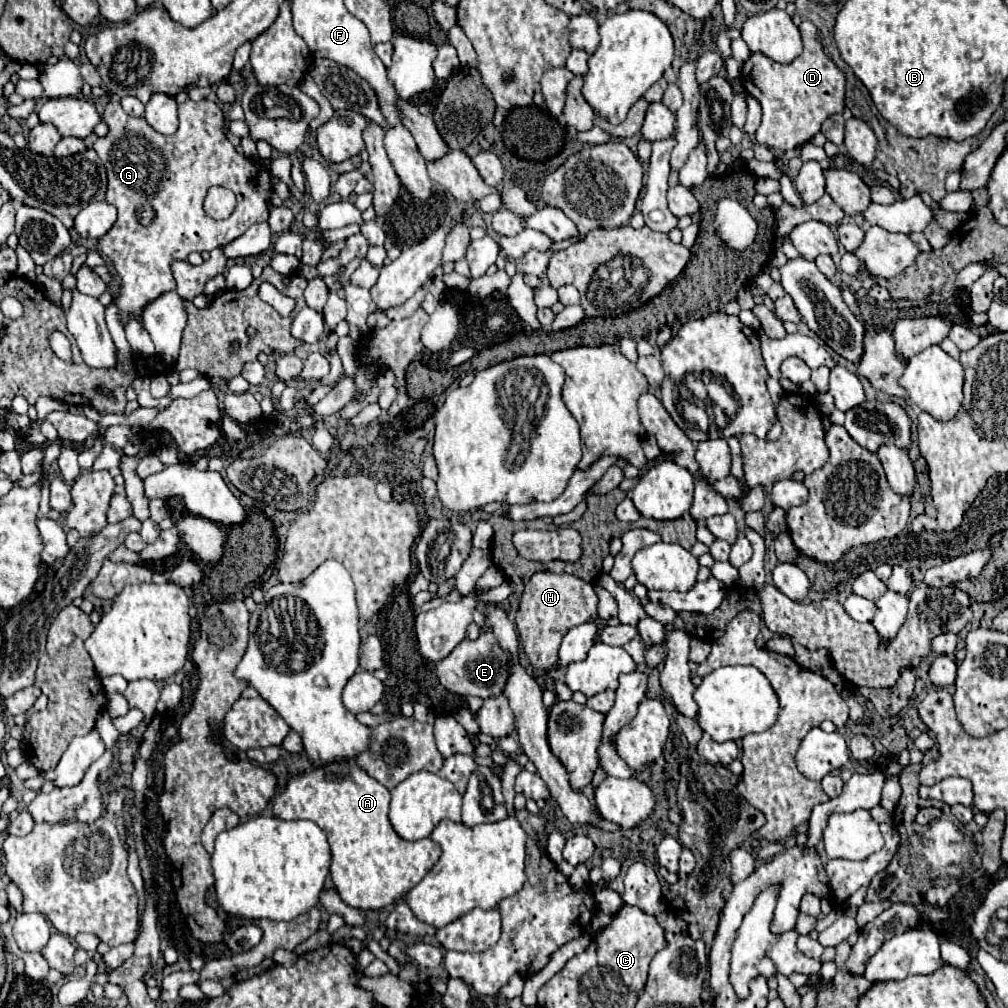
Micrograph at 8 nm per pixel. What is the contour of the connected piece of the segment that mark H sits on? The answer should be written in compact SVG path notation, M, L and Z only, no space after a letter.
M552 571L534 573L524 587L520 609L516 613L516 627L530 665L546 673L558 669L558 649L564 635L572 627L596 617L596 609L598 595L592 583L586 583L584 579L570 573L552 573Z

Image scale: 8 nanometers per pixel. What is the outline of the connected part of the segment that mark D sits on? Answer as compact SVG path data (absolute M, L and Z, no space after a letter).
M802 21L800 33L804 49L792 63L780 65L764 57L762 53L752 53L740 73L740 81L746 93L760 101L764 113L762 123L756 131L756 141L778 151L802 147L816 133L820 133L822 123L830 115L844 111L844 89L846 89L844 73L824 53L818 29L814 27L812 21Z

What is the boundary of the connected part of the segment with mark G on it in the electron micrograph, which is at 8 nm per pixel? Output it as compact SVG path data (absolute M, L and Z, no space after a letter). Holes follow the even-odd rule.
M188 99L178 105L180 127L176 135L170 137L156 133L144 117L136 119L126 115L118 101L106 105L102 119L108 123L110 133L96 139L94 151L108 167L106 201L116 205L118 221L98 241L98 249L104 257L112 259L120 277L116 307L122 325L126 325L130 317L140 321L144 309L152 301L176 287L170 271L174 259L186 259L194 249L202 253L224 247L240 237L250 225L266 223L272 207L274 181L264 165L240 155L226 139L226 119L214 101ZM212 185L234 191L238 199L228 219L217 221L204 211L204 197ZM146 203L156 211L156 219L150 227L142 227L136 219L136 209Z

